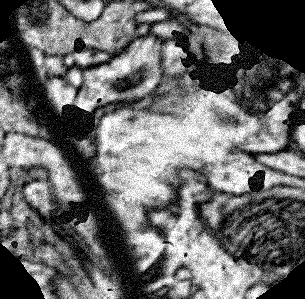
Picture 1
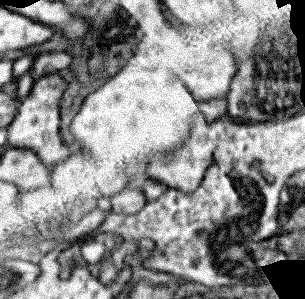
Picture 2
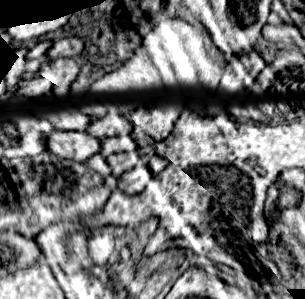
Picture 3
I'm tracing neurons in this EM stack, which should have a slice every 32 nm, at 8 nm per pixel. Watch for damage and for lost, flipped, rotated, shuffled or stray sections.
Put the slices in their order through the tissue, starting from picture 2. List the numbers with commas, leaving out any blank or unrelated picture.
2, 3, 1

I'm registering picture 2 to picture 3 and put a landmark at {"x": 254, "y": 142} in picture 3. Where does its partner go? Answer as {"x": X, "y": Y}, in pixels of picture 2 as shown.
{"x": 257, "y": 145}

